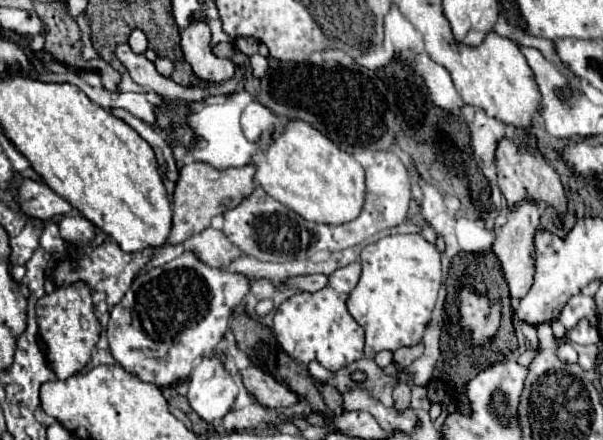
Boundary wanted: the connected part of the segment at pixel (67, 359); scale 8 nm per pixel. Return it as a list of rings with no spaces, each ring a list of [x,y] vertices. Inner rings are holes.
[[[76,281],[72,285],[56,285],[54,291],[46,293],[36,303],[38,317],[38,333],[46,349],[46,357],[58,375],[58,379],[68,379],[82,371],[92,359],[92,351],[96,349],[100,337],[100,323],[94,317],[92,305],[92,289],[84,281]]]

